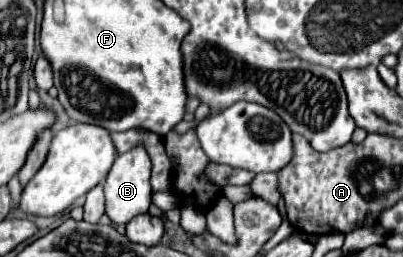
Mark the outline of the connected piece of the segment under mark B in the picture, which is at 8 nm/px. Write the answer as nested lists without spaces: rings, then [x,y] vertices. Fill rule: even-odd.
[[[138,145],[136,149],[130,149],[128,153],[122,153],[116,157],[116,161],[104,181],[106,213],[114,225],[128,223],[132,217],[148,211],[150,199],[152,199],[150,171],[152,171],[152,163],[150,163],[150,157],[148,157],[148,151],[144,149],[144,145]]]

